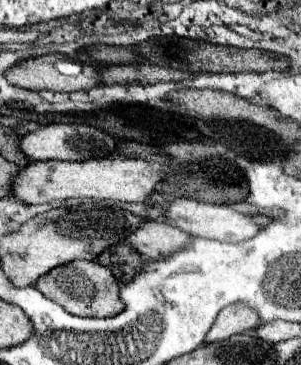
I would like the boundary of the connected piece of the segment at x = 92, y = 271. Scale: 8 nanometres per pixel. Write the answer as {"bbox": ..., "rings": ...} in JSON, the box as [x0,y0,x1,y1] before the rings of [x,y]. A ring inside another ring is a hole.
{"bbox":[36,261,124,317],"rings":[[[74,261],[54,271],[46,273],[42,281],[36,283],[36,289],[48,299],[56,301],[68,313],[78,317],[114,317],[124,311],[124,303],[120,301],[120,285],[112,271],[96,261]]]}

